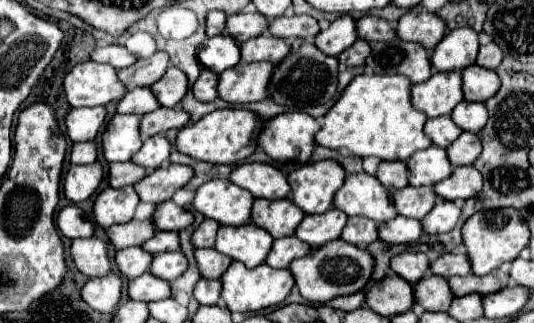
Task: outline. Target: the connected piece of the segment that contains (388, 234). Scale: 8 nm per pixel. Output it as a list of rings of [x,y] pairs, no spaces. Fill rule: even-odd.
[[[403,216],[377,224],[377,236],[385,244],[411,244],[417,242],[421,234],[423,234],[421,222]]]

